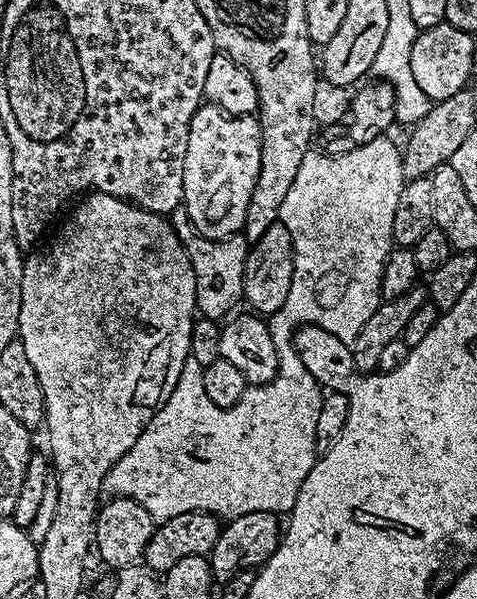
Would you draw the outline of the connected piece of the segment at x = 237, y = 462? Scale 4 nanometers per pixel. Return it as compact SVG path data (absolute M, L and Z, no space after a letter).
M388 137L371 139L369 143L364 143L349 151L341 150L340 155L323 155L322 152L316 150L309 150L308 155L302 157L302 166L298 169L298 177L294 177L294 185L290 185L290 190L286 193L286 201L282 201L282 209L280 210L281 220L296 219L296 227L294 226L296 272L290 281L290 294L286 296L282 309L273 313L267 320L270 333L274 337L274 345L280 354L278 373L272 378L271 383L257 383L248 386L233 407L219 407L214 405L214 401L210 401L210 397L206 397L206 385L202 385L202 368L198 361L189 357L182 365L182 373L178 373L178 385L174 385L174 393L170 393L168 400L157 409L154 417L146 425L146 429L142 429L138 441L134 441L132 448L106 473L104 491L112 497L138 501L138 505L142 505L142 509L146 509L146 513L150 513L152 519L163 521L170 517L178 517L178 513L190 513L191 511L207 511L208 514L223 517L225 520L237 519L240 515L258 513L259 511L291 512L294 501L298 501L298 489L302 489L302 481L306 481L306 473L310 473L310 469L317 461L316 430L318 429L318 409L322 398L322 387L306 369L306 365L302 365L300 354L292 346L292 336L295 335L297 327L303 327L306 323L318 325L322 329L326 329L326 333L339 335L349 345L356 340L358 333L362 333L362 325L366 325L366 321L370 321L374 309L378 309L378 305L382 301L380 293L382 269L388 260L388 254L394 249L392 241L394 208L398 206L398 197L402 193L406 180L401 148L395 147Z

